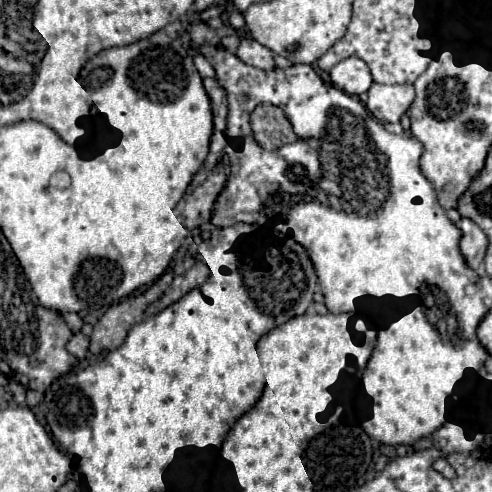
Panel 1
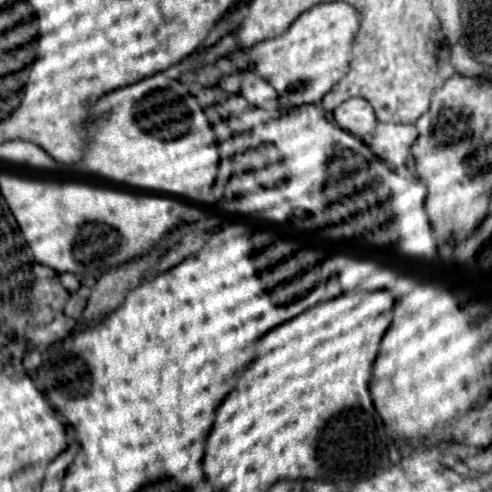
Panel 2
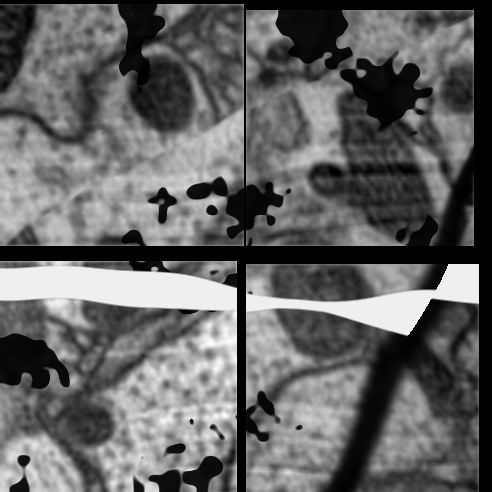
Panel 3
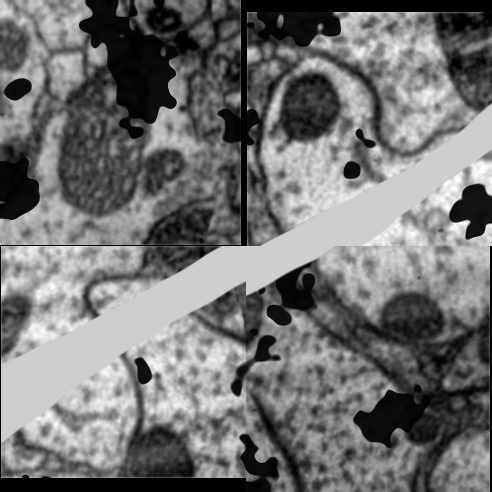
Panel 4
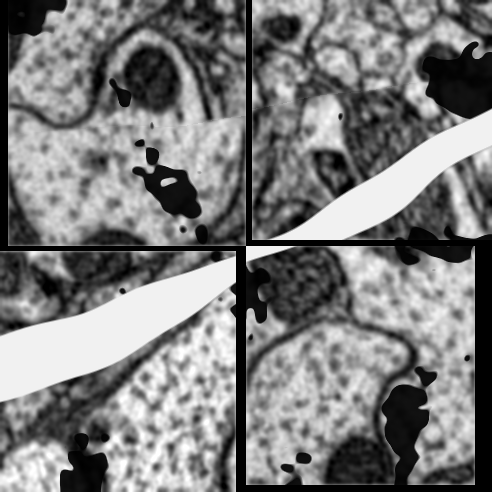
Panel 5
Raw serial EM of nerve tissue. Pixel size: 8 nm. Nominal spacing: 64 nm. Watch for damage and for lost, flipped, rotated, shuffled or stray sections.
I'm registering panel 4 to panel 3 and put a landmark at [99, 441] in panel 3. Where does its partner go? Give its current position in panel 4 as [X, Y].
[418, 441]

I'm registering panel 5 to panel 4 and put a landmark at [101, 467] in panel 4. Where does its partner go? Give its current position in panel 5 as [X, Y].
[418, 472]

